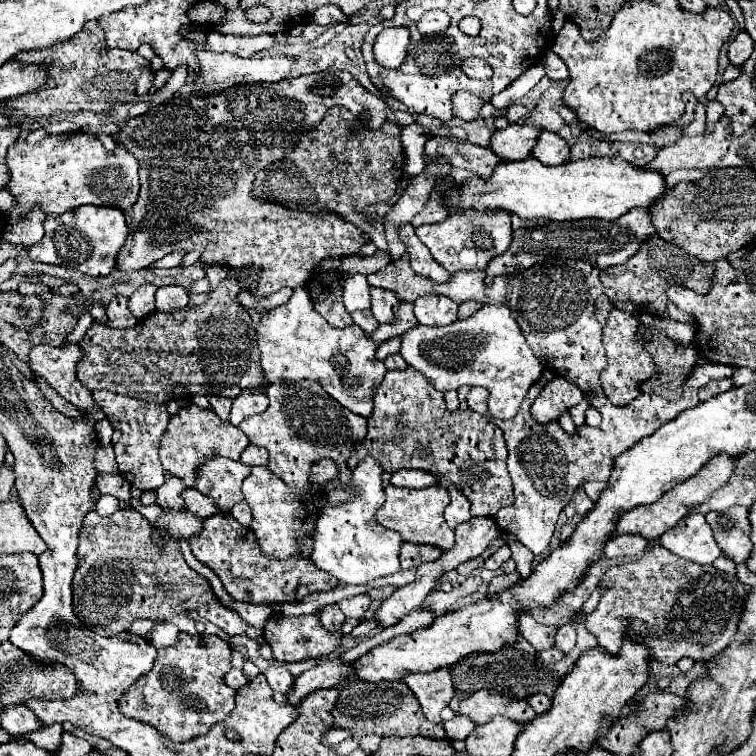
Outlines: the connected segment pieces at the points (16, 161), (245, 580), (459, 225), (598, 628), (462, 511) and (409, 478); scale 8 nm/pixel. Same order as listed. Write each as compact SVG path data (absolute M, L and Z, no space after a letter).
M75 132L75 136L73 134L47 136L37 146L31 146L25 140L17 140L13 146L9 146L5 160L7 160L7 172L11 176L5 190L9 190L9 194L17 202L17 206L7 212L9 224L17 224L17 220L23 218L25 214L29 214L33 206L39 206L43 210L43 214L63 214L63 212L69 212L69 210L83 206L83 204L127 210L135 204L137 194L139 194L137 158L131 152L127 152L127 148L121 148L119 144L113 150L113 154L109 154L93 134L77 134Z
M215 514L205 518L205 528L199 536L189 540L193 556L207 564L223 582L225 590L241 602L273 604L273 602L301 602L313 592L329 592L339 586L329 572L321 572L311 558L291 556L289 560L265 558L251 528L241 526L231 514Z
M457 212L443 222L425 224L417 228L417 236L429 248L431 256L449 272L459 270L483 270L489 260L503 254L511 244L511 218L507 212Z
M659 544L633 562L611 566L599 582L607 582L607 590L603 590L597 610L583 622L583 626L595 636L597 644L613 656L619 656L625 640L645 644L651 650L651 660L659 660L667 666L675 666L685 656L697 662L707 662L719 654L737 634L737 624L747 596L747 590L737 576L721 572L715 566L701 566L691 560L683 560Z
M439 476L439 484L445 486L445 488L449 490L449 494L451 494L451 504L445 508L445 520L447 520L447 524L449 524L451 528L455 528L457 524L468 520L470 502L466 496L461 494L461 490L459 490L453 482L449 482L447 478Z
M399 470L399 472L393 472L391 484L405 486L405 488L427 488L431 484L437 484L437 478L421 470Z

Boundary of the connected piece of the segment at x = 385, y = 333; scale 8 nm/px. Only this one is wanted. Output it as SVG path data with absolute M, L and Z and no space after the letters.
M401 302L399 304L399 310L393 318L391 324L381 324L373 334L371 334L371 340L375 340L377 344L381 344L383 340L389 340L393 336L401 336L405 334L407 330L411 330L413 326L417 326L417 318L413 316L413 304L411 302Z

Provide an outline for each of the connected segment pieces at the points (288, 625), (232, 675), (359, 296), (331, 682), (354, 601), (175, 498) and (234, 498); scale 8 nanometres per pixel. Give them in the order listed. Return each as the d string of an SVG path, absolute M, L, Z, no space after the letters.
M275 614L267 620L267 626L263 628L263 636L265 636L265 642L273 650L273 658L279 662L299 662L299 660L307 660L307 658L331 656L339 648L341 638L343 638L343 634L331 636L331 632L323 630L317 614L305 614L305 616L297 616L297 618L283 618L283 616Z
M229 670L227 674L225 674L225 684L227 686L231 686L233 690L239 690L239 688L243 688L245 684L249 684L249 680L245 678L245 674L241 672L241 670Z
M355 274L347 278L345 290L343 290L343 304L347 310L369 310L371 300L369 300L369 284L365 276Z
M329 658L329 660L313 666L311 670L299 674L293 682L293 692L289 692L289 696L287 696L287 704L297 706L311 692L337 686L339 680L343 680L349 674L349 666L351 664L343 664L339 658Z
M363 594L363 596L355 596L355 598L349 598L349 600L339 602L339 608L343 610L343 614L345 614L347 618L363 620L369 604L371 604L371 598L369 598L367 594Z
M169 476L169 478L165 480L165 484L157 490L157 504L159 504L161 508L179 510L179 508L183 506L181 492L183 492L183 484L181 484L181 480Z
M213 458L201 466L197 476L197 490L211 496L221 510L231 510L243 500L241 482L249 476L251 468L229 458Z

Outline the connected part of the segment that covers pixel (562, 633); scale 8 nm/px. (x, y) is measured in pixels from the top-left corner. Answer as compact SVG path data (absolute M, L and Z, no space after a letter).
M569 622L569 624L565 624L565 626L559 628L557 638L555 638L555 640L557 640L555 646L567 654L569 650L575 648L575 636L577 636L577 634L575 634L575 626Z

